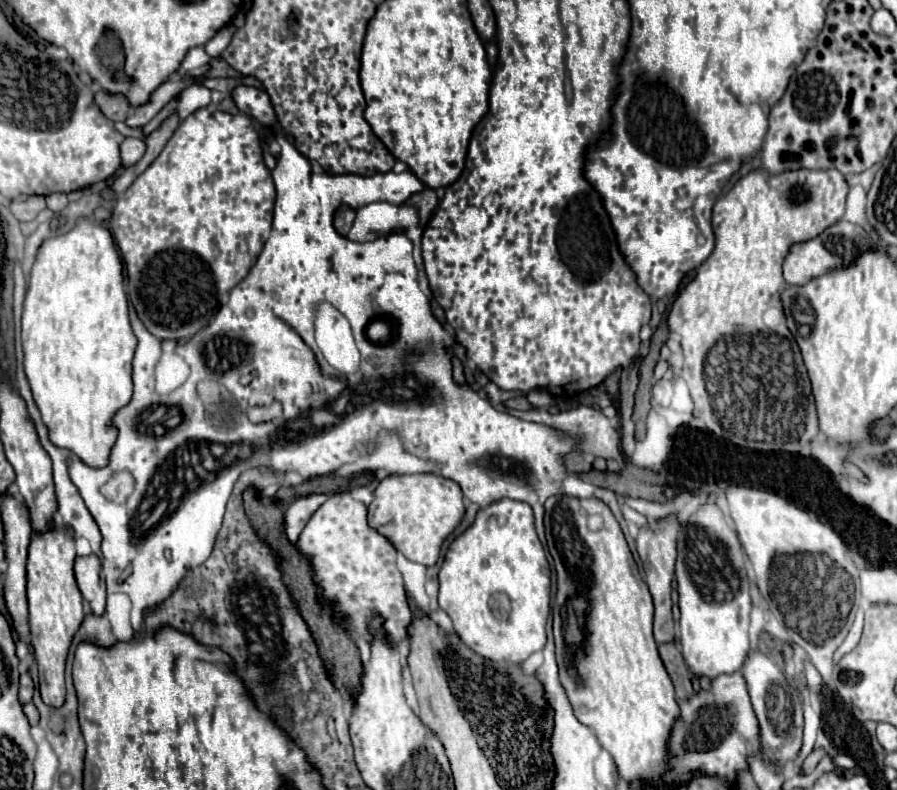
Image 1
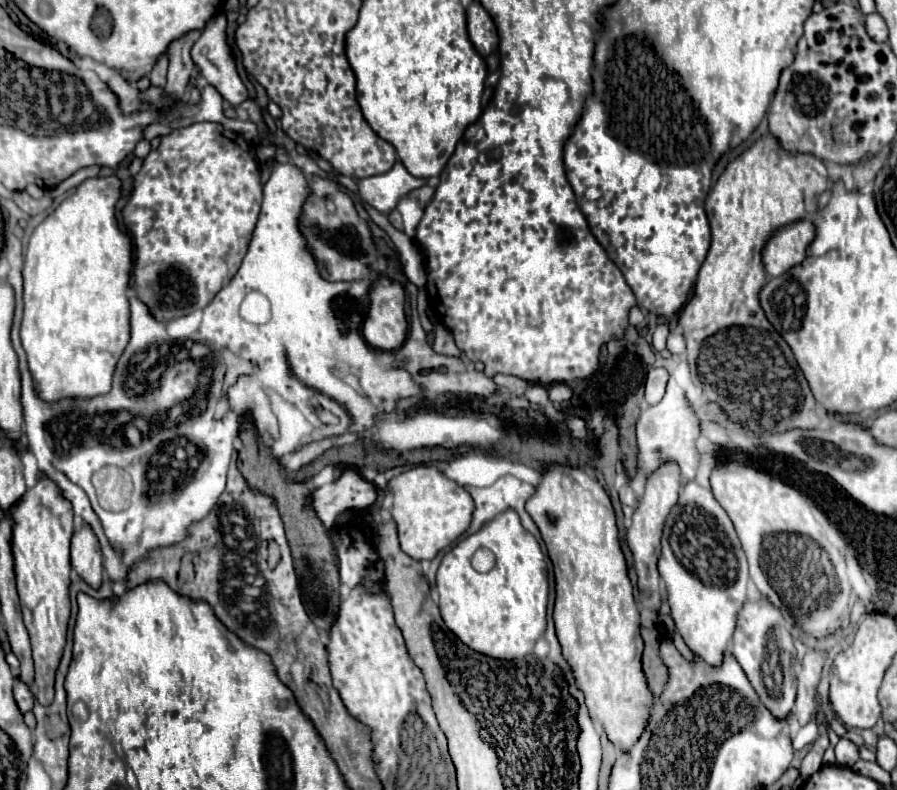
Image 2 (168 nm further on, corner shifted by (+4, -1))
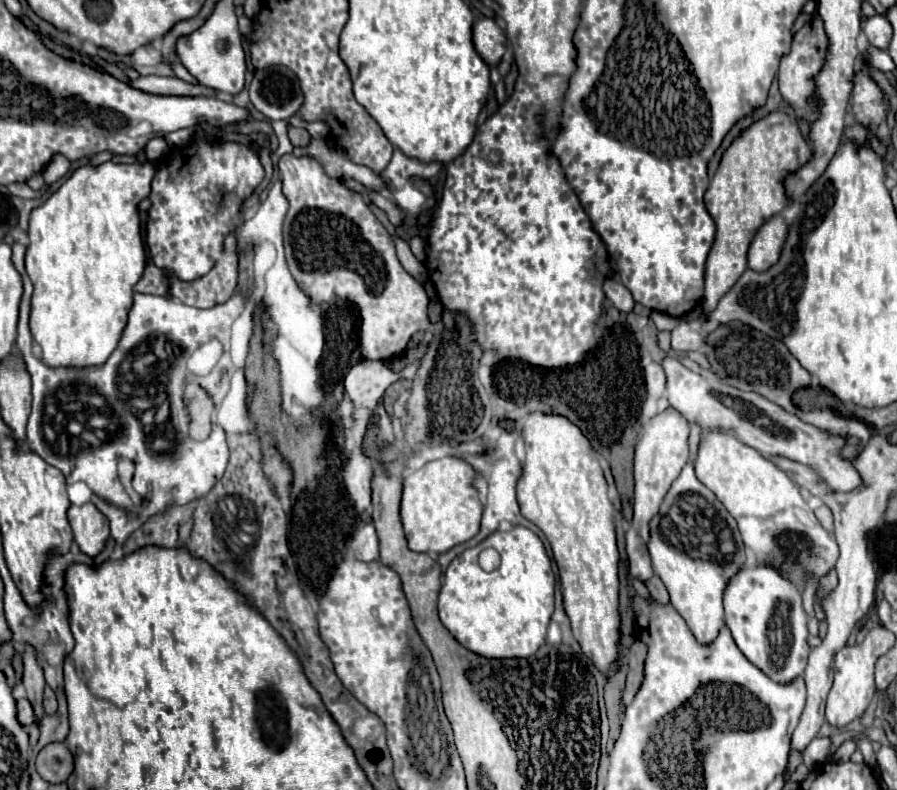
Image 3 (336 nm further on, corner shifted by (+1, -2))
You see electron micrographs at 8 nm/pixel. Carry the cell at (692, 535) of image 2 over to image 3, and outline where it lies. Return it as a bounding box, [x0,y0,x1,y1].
[648,455,746,645]

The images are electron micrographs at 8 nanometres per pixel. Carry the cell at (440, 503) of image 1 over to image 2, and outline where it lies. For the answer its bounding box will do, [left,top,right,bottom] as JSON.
[389,466,475,560]

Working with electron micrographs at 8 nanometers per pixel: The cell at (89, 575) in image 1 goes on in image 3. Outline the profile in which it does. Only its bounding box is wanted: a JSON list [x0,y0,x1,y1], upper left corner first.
[68,503,110,557]

